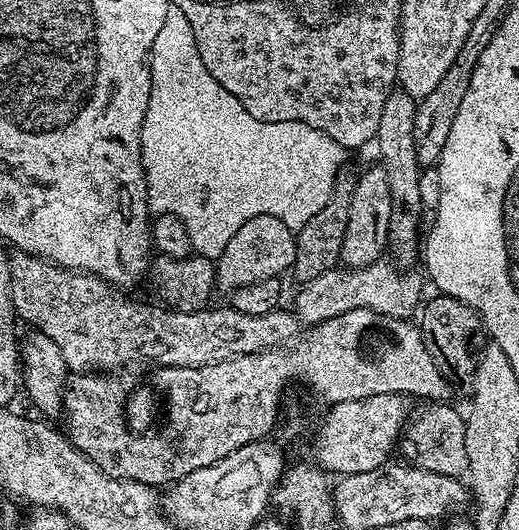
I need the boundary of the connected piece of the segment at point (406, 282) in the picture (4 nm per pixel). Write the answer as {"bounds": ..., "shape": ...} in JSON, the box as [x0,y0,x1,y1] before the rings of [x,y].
{"bounds":[295,260,423,328],"shape":[[[382,260],[372,262],[369,266],[334,268],[315,276],[315,280],[306,282],[300,287],[301,291],[297,294],[297,310],[295,309],[296,317],[302,323],[305,321],[306,327],[309,328],[319,326],[335,316],[343,316],[343,312],[351,312],[355,308],[367,308],[392,318],[412,319],[423,302],[422,275],[409,270],[413,268],[397,266],[392,266],[388,260]]]}

